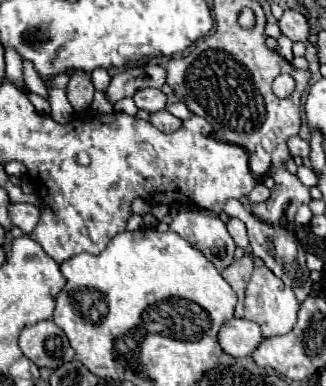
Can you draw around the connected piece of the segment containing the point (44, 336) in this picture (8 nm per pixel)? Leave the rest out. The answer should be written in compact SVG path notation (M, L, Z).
M50 319L26 327L20 333L20 349L38 367L50 367L50 369L56 369L72 361L76 355L64 331Z

